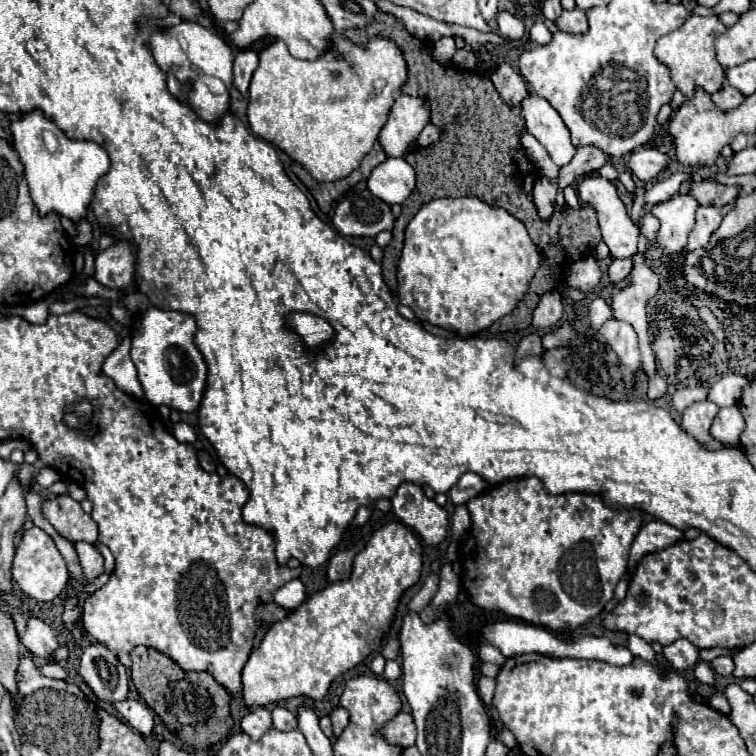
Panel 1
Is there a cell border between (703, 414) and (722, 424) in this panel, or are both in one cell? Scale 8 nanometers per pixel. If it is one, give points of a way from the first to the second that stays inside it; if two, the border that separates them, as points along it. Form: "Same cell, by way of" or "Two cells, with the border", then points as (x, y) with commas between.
Two cells, with the border (720, 408), (719, 412), (717, 413), (717, 416), (713, 419), (710, 428), (710, 434), (711, 437), (715, 439), (715, 441), (725, 444), (726, 446)

